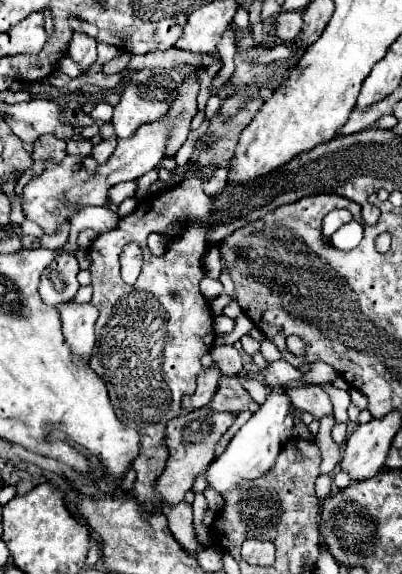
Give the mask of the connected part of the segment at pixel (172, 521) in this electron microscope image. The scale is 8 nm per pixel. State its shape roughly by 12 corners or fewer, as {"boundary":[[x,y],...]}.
{"boundary":[[161,502],[169,530],[193,556],[203,548],[193,532],[193,512],[179,506]]}

